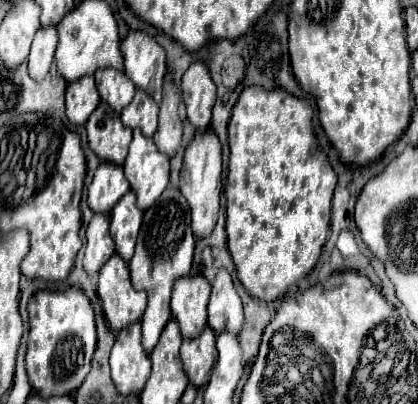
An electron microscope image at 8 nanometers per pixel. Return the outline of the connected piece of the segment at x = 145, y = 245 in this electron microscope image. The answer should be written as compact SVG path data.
M166 188L158 202L150 206L144 212L144 222L140 228L140 236L136 242L136 252L130 260L130 276L132 284L138 290L148 292L148 306L142 316L142 344L146 352L152 352L152 348L158 344L160 332L166 326L170 318L170 294L172 284L176 278L186 276L192 266L192 254L194 254L194 234L190 226L190 208L186 204L186 198L176 188Z

